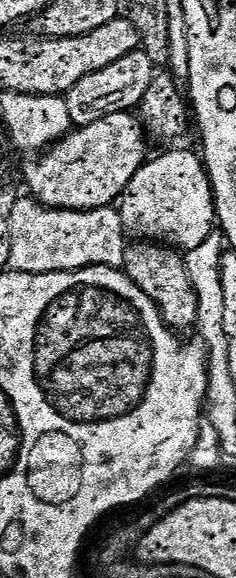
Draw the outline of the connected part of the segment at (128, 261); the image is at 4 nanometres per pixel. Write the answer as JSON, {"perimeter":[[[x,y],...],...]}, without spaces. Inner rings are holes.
{"perimeter":[[[132,241],[124,248],[125,275],[129,275],[138,289],[156,306],[160,318],[172,329],[196,323],[196,294],[188,276],[188,264],[179,250],[155,241]]]}

